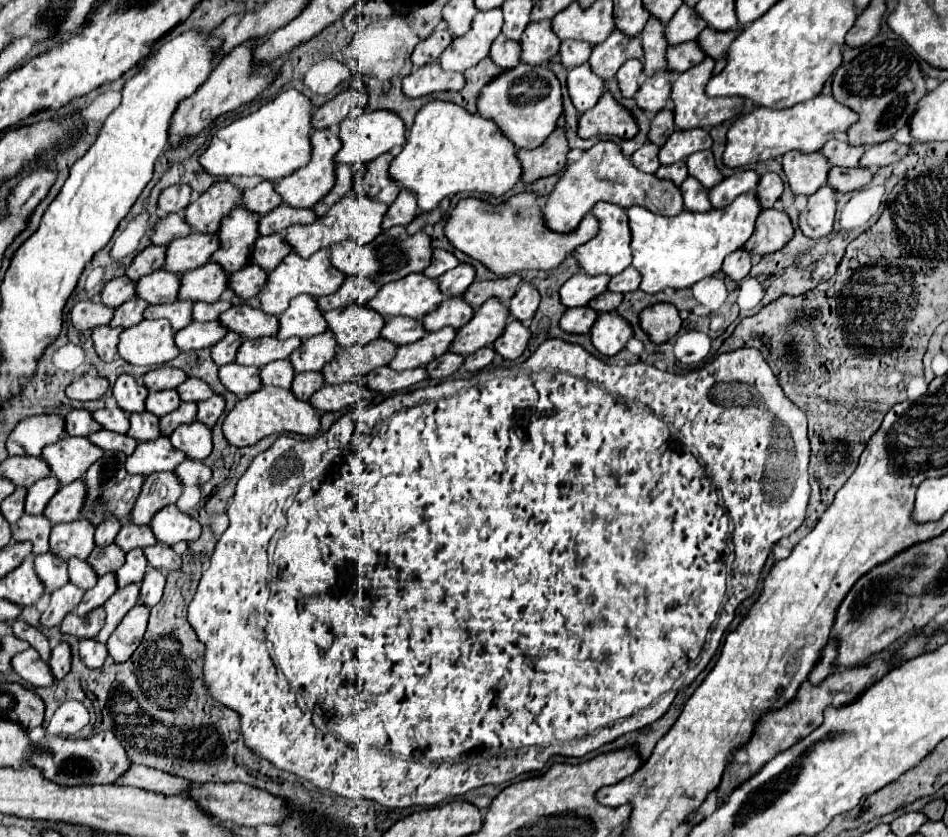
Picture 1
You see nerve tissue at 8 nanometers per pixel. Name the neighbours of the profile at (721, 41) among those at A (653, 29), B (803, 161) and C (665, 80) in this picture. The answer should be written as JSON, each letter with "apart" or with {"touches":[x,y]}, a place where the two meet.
{"A":"apart","B":"apart","C":"apart"}

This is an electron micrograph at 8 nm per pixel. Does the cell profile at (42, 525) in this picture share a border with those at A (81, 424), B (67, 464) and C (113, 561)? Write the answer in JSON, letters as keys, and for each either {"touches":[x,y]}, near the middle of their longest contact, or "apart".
{"A":"apart","B":"apart","C":"apart"}

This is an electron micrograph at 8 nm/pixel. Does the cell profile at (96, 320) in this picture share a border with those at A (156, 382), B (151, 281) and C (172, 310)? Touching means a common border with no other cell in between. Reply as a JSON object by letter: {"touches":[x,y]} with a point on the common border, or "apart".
{"A":"apart","B":"apart","C":"apart"}

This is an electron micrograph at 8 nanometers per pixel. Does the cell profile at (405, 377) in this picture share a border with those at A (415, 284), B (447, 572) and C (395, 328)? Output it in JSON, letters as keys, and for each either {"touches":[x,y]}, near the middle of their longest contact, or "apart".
{"A":"apart","B":{"touches":[393,393]},"C":"apart"}

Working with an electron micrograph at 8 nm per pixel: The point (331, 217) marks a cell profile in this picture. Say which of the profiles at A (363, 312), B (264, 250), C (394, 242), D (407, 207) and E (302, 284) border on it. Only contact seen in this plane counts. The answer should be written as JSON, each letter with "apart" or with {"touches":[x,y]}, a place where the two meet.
{"A":"apart","B":{"touches":[285,243]},"C":{"touches":[356,241]},"D":{"touches":[382,219]},"E":{"touches":[309,255]}}

